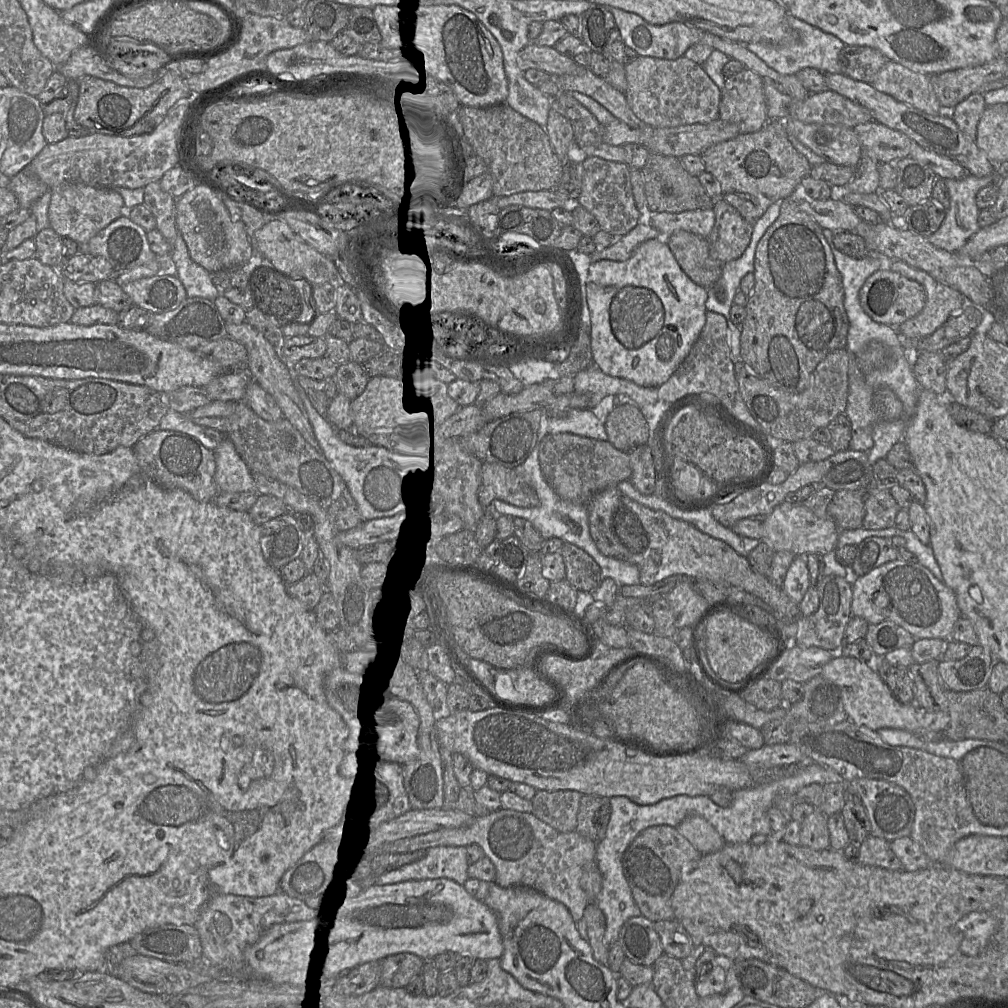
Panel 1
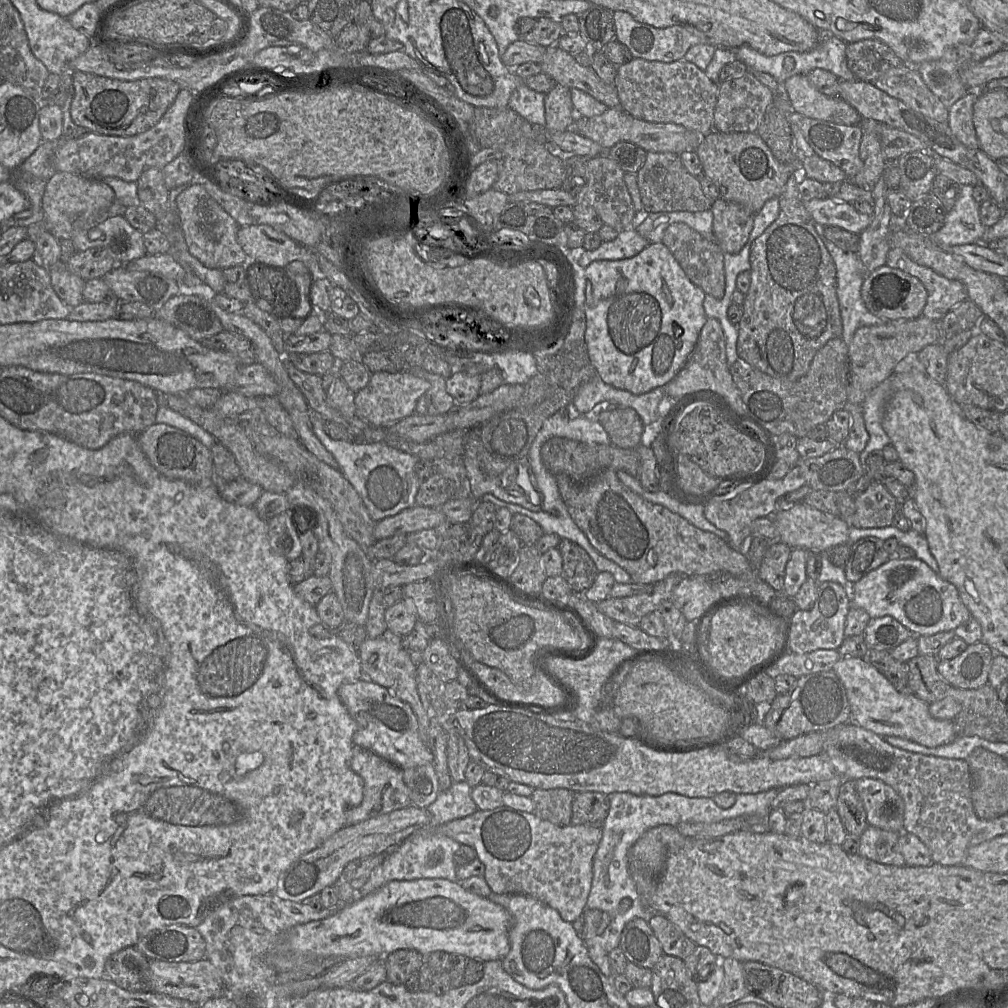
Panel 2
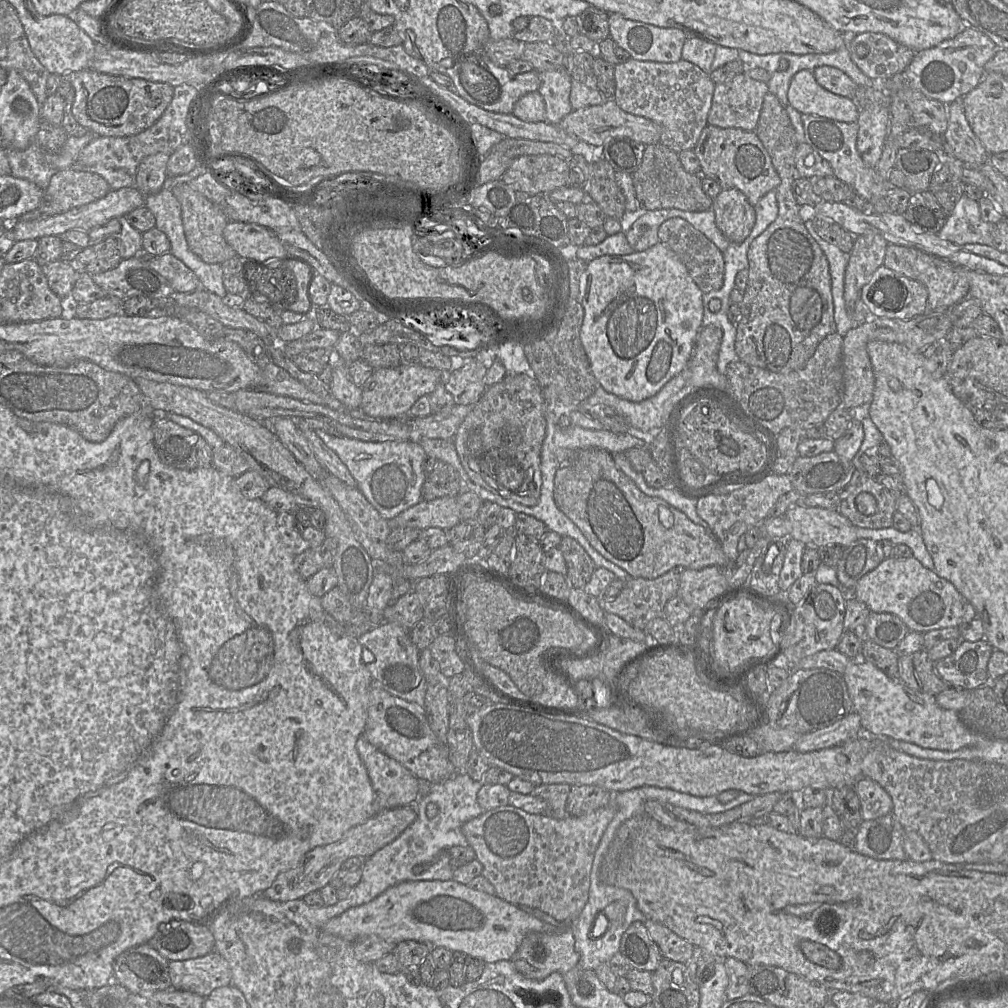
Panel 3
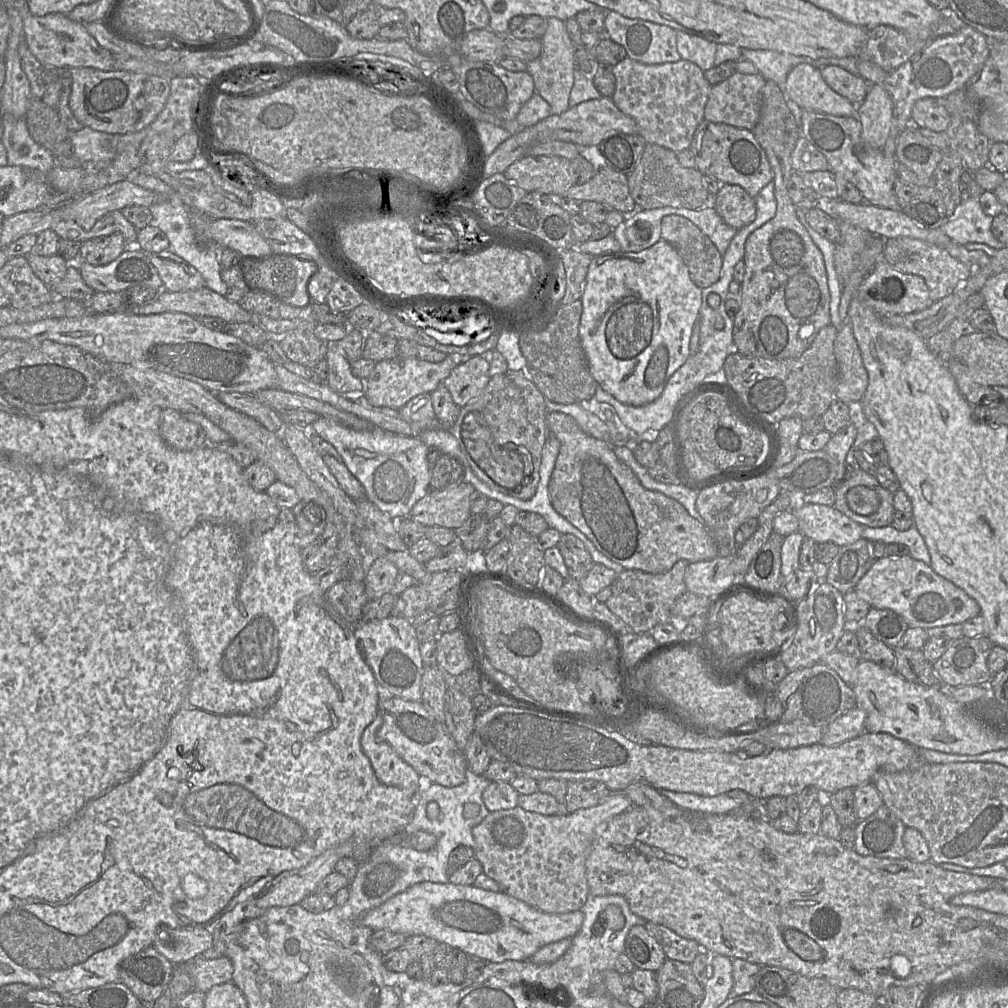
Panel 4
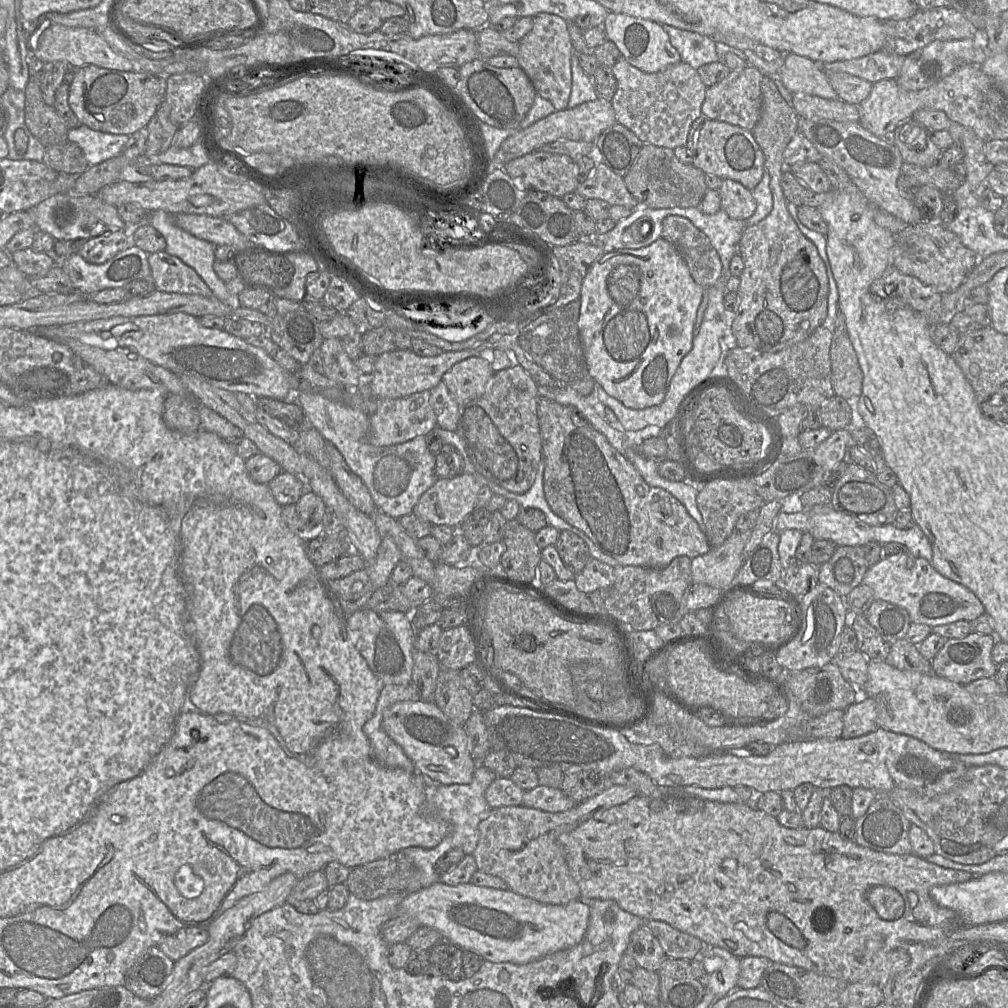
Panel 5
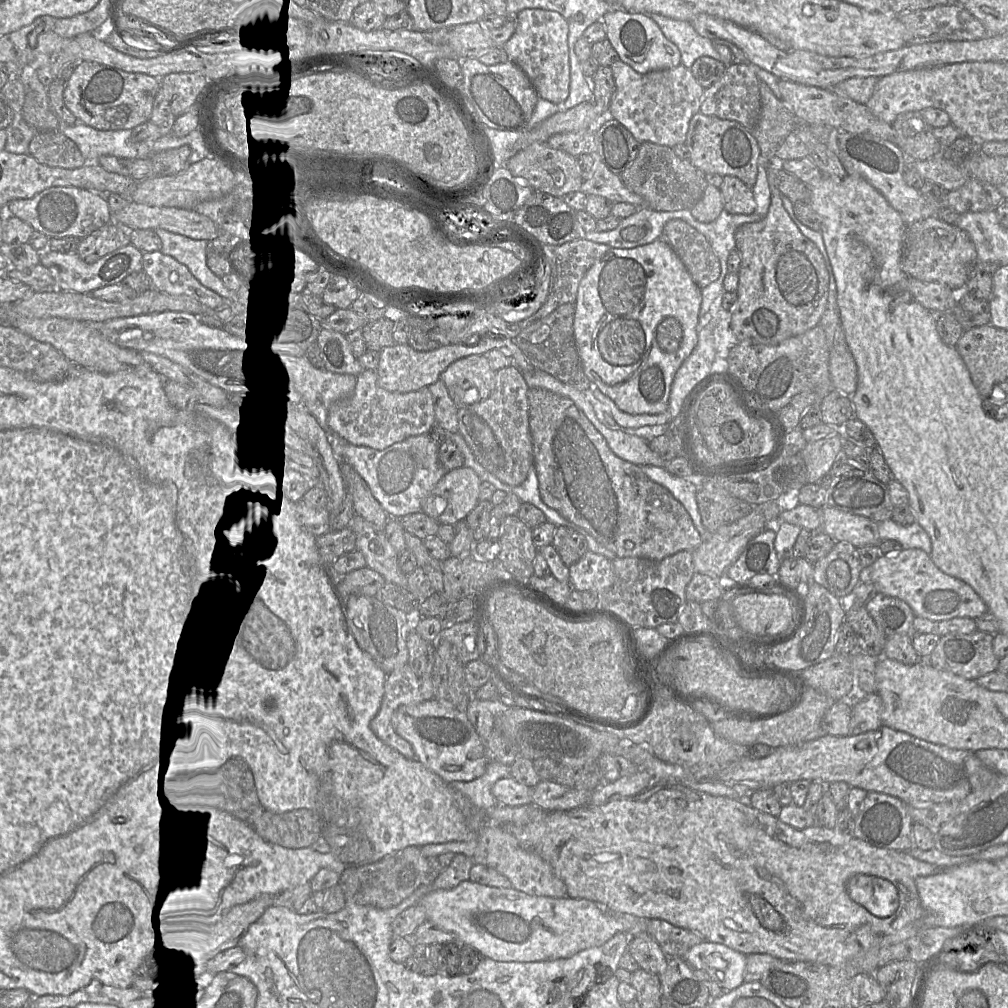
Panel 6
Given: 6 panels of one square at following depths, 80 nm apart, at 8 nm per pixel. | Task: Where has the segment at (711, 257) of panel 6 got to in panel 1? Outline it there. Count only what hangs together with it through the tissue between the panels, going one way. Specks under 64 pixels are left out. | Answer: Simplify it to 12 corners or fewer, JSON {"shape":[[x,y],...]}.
{"shape":[[677,230],[667,245],[693,282],[719,285],[723,263],[707,239]]}

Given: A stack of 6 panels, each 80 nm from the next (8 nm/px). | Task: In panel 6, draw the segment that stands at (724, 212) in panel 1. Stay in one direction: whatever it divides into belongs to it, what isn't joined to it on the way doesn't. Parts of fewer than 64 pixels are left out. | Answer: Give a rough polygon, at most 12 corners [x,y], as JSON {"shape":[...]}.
{"shape":[[723,176],[724,209],[731,214],[756,210],[752,188],[734,176]]}

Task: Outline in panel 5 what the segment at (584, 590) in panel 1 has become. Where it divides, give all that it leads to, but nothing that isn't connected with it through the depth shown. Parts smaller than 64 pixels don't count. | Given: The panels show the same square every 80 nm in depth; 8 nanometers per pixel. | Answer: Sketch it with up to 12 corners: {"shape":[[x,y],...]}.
{"shape":[[561,530],[554,544],[564,566],[578,574],[591,555],[585,542]]}

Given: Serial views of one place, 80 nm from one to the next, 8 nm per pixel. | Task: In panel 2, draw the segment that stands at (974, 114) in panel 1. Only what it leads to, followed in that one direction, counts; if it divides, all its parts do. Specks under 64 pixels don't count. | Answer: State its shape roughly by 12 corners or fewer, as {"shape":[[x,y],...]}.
{"shape":[[979,91],[948,108],[948,124],[966,147],[979,149],[973,105]]}

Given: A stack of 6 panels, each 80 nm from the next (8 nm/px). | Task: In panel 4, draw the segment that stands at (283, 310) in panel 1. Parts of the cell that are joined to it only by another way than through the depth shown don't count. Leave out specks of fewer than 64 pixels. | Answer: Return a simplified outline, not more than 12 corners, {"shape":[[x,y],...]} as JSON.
{"shape":[[243,257],[247,291],[306,309],[315,262]]}

